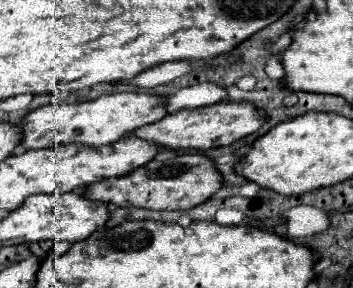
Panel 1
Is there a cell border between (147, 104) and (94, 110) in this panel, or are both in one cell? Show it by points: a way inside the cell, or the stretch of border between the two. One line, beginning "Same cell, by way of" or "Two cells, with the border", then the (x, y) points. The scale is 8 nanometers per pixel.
Same cell, by way of (121, 99)

